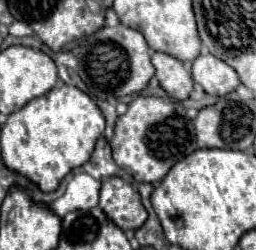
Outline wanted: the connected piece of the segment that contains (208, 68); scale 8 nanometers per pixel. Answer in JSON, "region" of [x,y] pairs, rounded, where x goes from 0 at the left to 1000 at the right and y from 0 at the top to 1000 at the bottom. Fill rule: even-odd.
{"region":[[[785,216],[746,256],[746,304],[824,384],[879,384],[934,336],[926,288],[832,216]]]}

